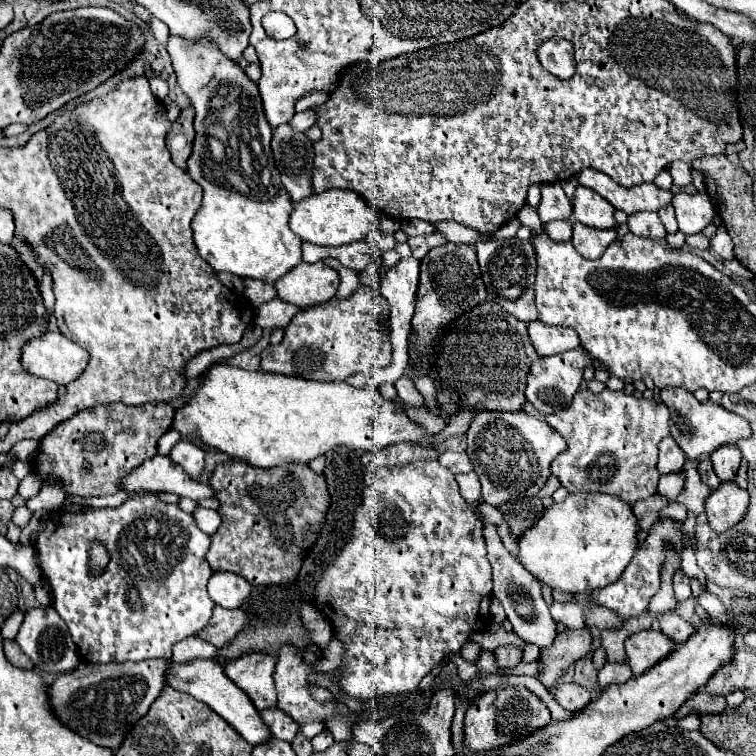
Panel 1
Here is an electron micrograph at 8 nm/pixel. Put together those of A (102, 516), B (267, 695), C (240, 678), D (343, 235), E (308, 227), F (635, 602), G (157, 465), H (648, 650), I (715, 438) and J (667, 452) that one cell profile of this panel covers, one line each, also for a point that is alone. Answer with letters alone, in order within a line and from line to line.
A
B C
D E
F
G
H
I
J

